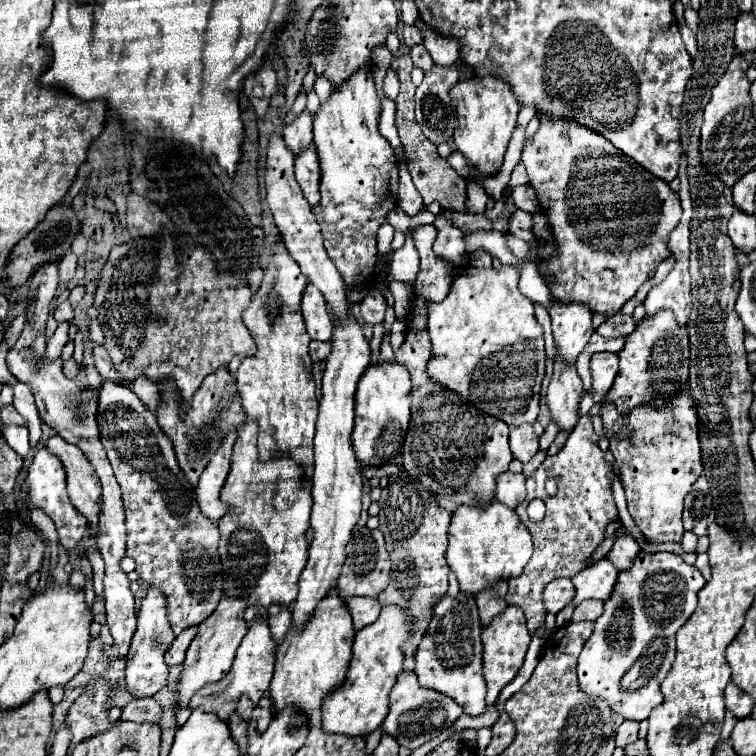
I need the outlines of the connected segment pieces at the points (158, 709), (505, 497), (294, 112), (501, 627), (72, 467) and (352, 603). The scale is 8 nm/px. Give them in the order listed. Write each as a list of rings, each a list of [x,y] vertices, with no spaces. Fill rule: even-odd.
[[[140,698],[130,702],[128,706],[124,706],[122,712],[122,720],[130,720],[130,722],[150,722],[150,724],[160,724],[162,718],[162,706],[154,700],[154,698]]]
[[[506,470],[504,474],[500,474],[496,478],[496,500],[500,500],[502,504],[506,504],[508,508],[516,508],[524,496],[526,496],[526,476],[520,472],[520,474],[514,474],[510,470]]]
[[[301,92],[294,101],[294,104],[292,105],[290,111],[284,118],[285,125],[292,122],[292,120],[294,120],[294,118],[296,118],[298,114],[301,114],[301,112],[306,108],[306,103],[307,103],[306,94]]]
[[[508,606],[500,616],[496,616],[484,630],[482,630],[482,644],[484,644],[484,678],[488,684],[486,704],[492,706],[500,694],[500,690],[514,680],[518,670],[524,664],[524,656],[528,650],[532,634],[526,628],[526,618],[520,606]]]
[[[52,436],[46,444],[46,448],[56,454],[68,476],[68,496],[78,512],[82,512],[88,518],[92,536],[98,532],[98,516],[100,516],[100,482],[94,470],[90,468],[90,462],[82,454],[78,446],[68,444],[60,436]]]
[[[348,598],[348,610],[354,620],[354,630],[372,624],[380,616],[380,602],[376,598]]]

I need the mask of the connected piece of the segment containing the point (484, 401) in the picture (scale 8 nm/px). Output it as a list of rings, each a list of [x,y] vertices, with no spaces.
[[[468,266],[452,284],[450,294],[440,302],[428,304],[428,334],[432,338],[432,360],[428,374],[442,386],[458,392],[478,410],[504,420],[508,426],[534,422],[540,412],[540,390],[546,374],[546,354],[542,326],[534,318],[534,304],[518,290],[514,266],[500,270]]]

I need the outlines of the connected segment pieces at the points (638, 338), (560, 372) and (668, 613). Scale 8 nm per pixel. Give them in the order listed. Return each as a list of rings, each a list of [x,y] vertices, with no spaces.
[[[660,310],[656,316],[646,316],[636,324],[636,330],[626,336],[626,344],[618,352],[620,372],[606,394],[606,402],[614,402],[620,414],[628,414],[632,408],[642,404],[662,406],[688,382],[688,356],[688,330],[676,324],[672,312]]]
[[[560,354],[554,360],[554,374],[548,386],[546,404],[552,412],[552,420],[558,422],[560,430],[572,432],[578,424],[578,404],[582,400],[582,380],[574,364],[564,364]]]
[[[640,552],[630,570],[620,572],[604,614],[596,620],[592,638],[578,658],[580,688],[608,700],[610,708],[628,720],[646,720],[662,704],[660,684],[676,656],[676,632],[696,608],[704,576],[670,552]]]

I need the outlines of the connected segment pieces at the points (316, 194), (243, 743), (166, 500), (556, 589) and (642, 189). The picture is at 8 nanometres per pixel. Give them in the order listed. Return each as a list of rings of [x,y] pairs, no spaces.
[[[310,144],[302,156],[296,156],[296,180],[304,192],[304,198],[314,206],[320,200],[320,162],[316,156],[316,146]]]
[[[234,712],[234,714],[230,716],[228,724],[230,724],[230,730],[232,730],[234,740],[240,744],[240,750],[246,752],[246,750],[248,750],[248,722],[244,722],[244,720]]]
[[[114,382],[104,384],[98,398],[98,426],[102,444],[108,452],[110,464],[122,488],[128,530],[126,556],[136,562],[136,572],[148,586],[158,586],[164,590],[168,598],[168,616],[174,634],[180,634],[184,628],[198,626],[212,614],[212,610],[216,610],[224,590],[222,564],[218,556],[218,528],[200,512],[200,506],[194,498],[194,488],[186,482],[176,462],[172,440],[168,440],[156,416],[130,388]]]
[[[556,578],[546,586],[544,592],[544,604],[546,610],[552,614],[558,614],[564,606],[568,606],[574,598],[574,584],[570,578]]]
[[[540,116],[538,132],[524,142],[522,164],[528,170],[530,186],[536,190],[540,208],[546,210],[552,234],[560,246],[558,256],[544,260],[556,278],[556,282],[548,286],[552,296],[562,304],[580,302],[588,304],[592,312],[606,316],[616,314],[630,298],[634,298],[650,272],[670,256],[668,234],[676,228],[682,216],[678,194],[670,190],[668,182],[652,176],[612,146],[604,136],[584,128],[582,124],[572,124],[572,120]]]

